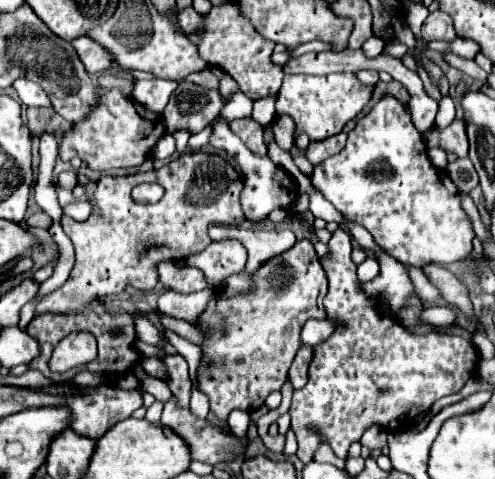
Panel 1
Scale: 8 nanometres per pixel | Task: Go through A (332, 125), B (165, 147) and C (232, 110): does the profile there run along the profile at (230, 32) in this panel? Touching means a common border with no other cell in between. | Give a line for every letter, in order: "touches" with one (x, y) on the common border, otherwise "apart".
A: touches (281, 84)
B: apart
C: touches (246, 95)

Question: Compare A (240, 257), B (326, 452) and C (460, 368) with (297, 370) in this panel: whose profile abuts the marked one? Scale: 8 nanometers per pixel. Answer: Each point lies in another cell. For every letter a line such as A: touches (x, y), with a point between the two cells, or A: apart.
A: apart
B: apart
C: touches (307, 370)

